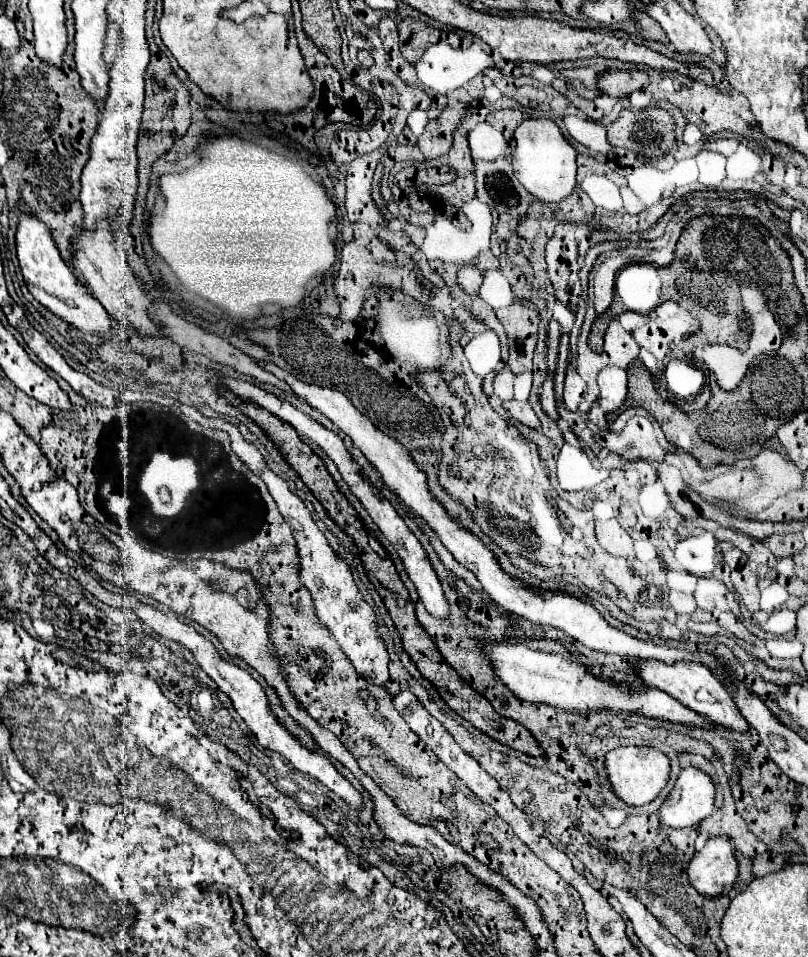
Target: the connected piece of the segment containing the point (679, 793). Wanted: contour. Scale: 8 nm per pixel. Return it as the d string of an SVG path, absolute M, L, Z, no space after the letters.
M696 767L680 771L678 781L664 805L660 807L660 821L666 827L698 827L700 821L710 817L716 809L716 785L714 781Z

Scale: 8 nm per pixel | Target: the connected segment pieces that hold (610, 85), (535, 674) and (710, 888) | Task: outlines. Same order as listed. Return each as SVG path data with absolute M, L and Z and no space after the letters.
M606 71L598 79L598 89L610 97L628 97L648 83L646 71Z
M492 643L484 647L486 653L492 657L496 675L508 685L512 693L522 697L524 701L538 701L548 703L560 709L574 709L578 713L598 711L598 709L614 709L614 711L636 711L646 717L654 719L666 719L672 723L682 725L694 725L694 727L710 727L710 719L702 719L698 713L692 713L690 709L678 705L674 697L660 689L644 689L644 691L630 691L620 685L610 685L594 675L590 675L582 665L568 661L560 655L532 651L524 645L510 645L510 643Z
M726 837L710 839L688 863L688 877L700 895L716 897L728 893L738 879L734 845L730 845Z

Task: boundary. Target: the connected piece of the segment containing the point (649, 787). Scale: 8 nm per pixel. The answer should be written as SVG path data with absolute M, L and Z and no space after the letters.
M618 747L606 755L606 771L620 799L628 805L646 805L666 787L670 777L670 759L652 747Z

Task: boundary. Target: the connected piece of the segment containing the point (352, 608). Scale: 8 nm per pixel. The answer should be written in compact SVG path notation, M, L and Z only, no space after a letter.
M180 405L180 411L184 415L188 415L190 419L198 421L202 427L214 427L214 429L222 429L230 435L232 439L232 451L254 471L262 477L262 481L266 483L270 495L274 497L274 501L278 503L280 507L280 513L284 515L286 523L294 529L294 533L300 533L300 537L296 535L296 547L298 547L298 555L300 555L300 567L298 567L298 573L300 573L300 579L304 583L304 587L310 591L312 595L312 601L314 601L314 613L318 613L318 621L322 621L322 625L326 625L326 629L330 629L330 633L334 635L334 639L338 641L340 649L346 653L346 657L352 661L354 669L360 671L360 675L374 683L374 685L384 685L388 681L388 649L386 649L386 643L380 639L380 633L378 633L378 617L374 613L374 609L364 601L362 593L358 591L358 585L352 577L352 571L350 571L350 565L344 561L342 555L338 555L326 535L316 527L310 511L306 509L304 501L294 493L290 491L288 483L284 479L280 479L276 473L272 473L264 461L264 457L260 455L260 451L248 443L240 429L230 423L230 421L224 421L220 417L206 417L202 415L198 409L194 407L188 407L188 405Z

